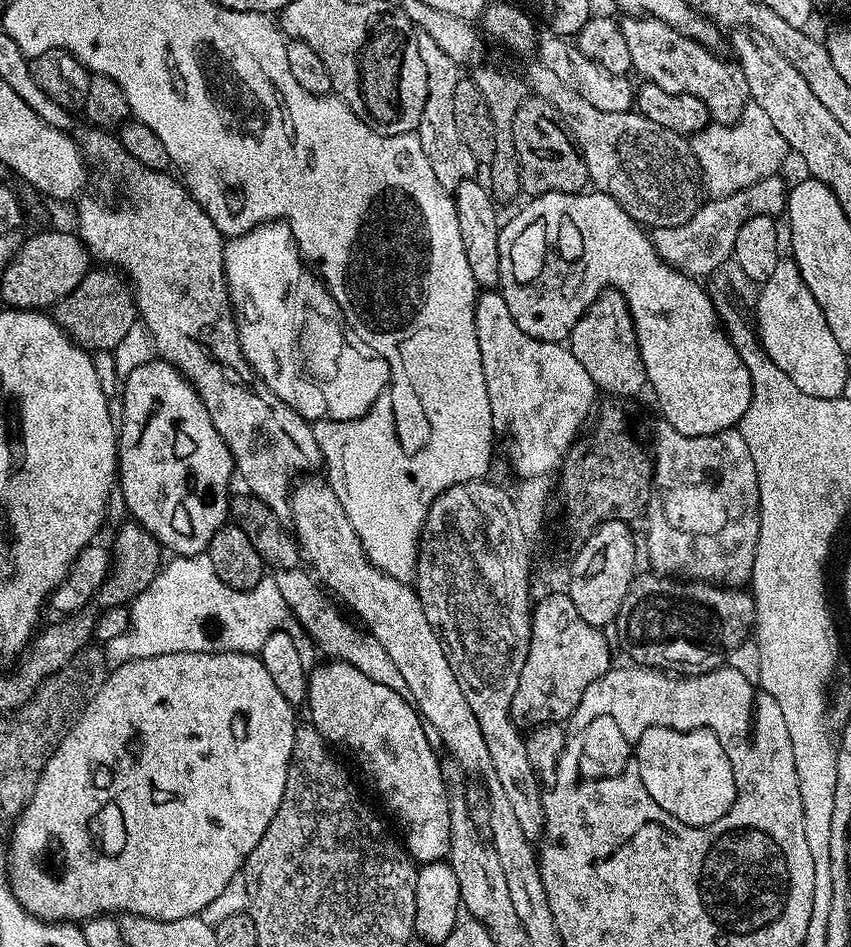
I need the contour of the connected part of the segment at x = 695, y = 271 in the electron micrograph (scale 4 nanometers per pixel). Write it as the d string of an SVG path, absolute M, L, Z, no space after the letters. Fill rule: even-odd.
M783 175L763 176L758 182L735 191L728 196L713 197L705 201L691 218L678 227L653 229L652 244L656 252L673 268L690 276L704 276L716 271L735 253L738 230L750 217L777 217L787 209L789 185L784 184Z

